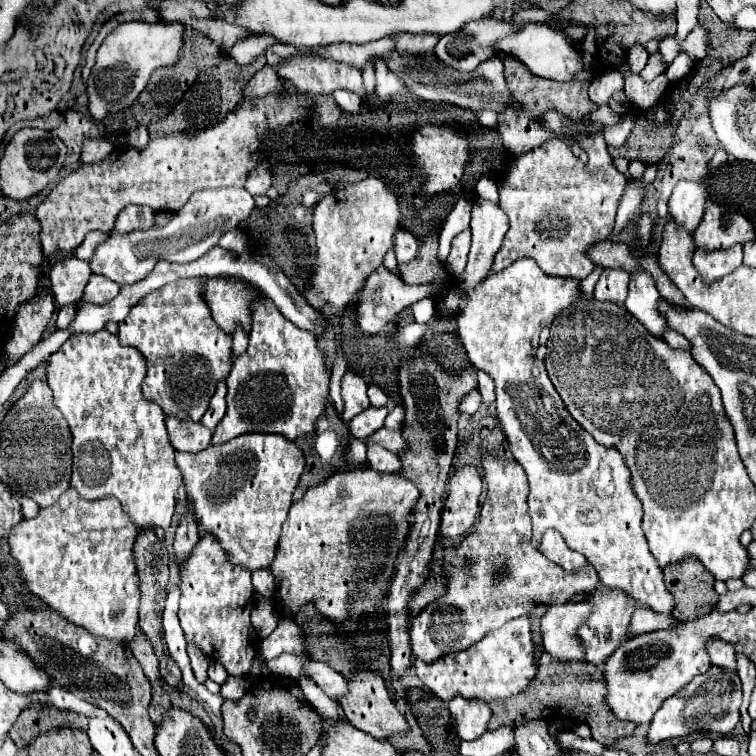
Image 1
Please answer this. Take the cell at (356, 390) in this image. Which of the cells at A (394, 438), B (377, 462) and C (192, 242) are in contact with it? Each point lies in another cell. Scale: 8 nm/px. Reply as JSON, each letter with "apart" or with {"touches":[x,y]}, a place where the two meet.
{"A":"apart","B":"apart","C":"apart"}

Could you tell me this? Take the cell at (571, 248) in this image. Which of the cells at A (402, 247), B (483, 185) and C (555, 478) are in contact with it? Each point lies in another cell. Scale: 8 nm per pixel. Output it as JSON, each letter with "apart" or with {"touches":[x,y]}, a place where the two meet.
{"A":"apart","B":{"touches":[498,193]},"C":{"touches":[539,268]}}

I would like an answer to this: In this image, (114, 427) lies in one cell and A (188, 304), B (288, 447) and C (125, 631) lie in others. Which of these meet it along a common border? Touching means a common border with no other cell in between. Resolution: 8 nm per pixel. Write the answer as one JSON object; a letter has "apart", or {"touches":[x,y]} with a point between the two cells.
{"A":{"touches":[145,374]},"B":{"touches":[177,467]},"C":{"touches":[108,496]}}

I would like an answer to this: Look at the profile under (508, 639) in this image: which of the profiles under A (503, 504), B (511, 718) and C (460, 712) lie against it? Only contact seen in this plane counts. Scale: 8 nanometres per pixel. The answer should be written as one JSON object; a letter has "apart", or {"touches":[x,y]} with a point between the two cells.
{"A":{"touches":[472,644]},"B":{"touches":[521,691]},"C":{"touches":[467,697]}}

